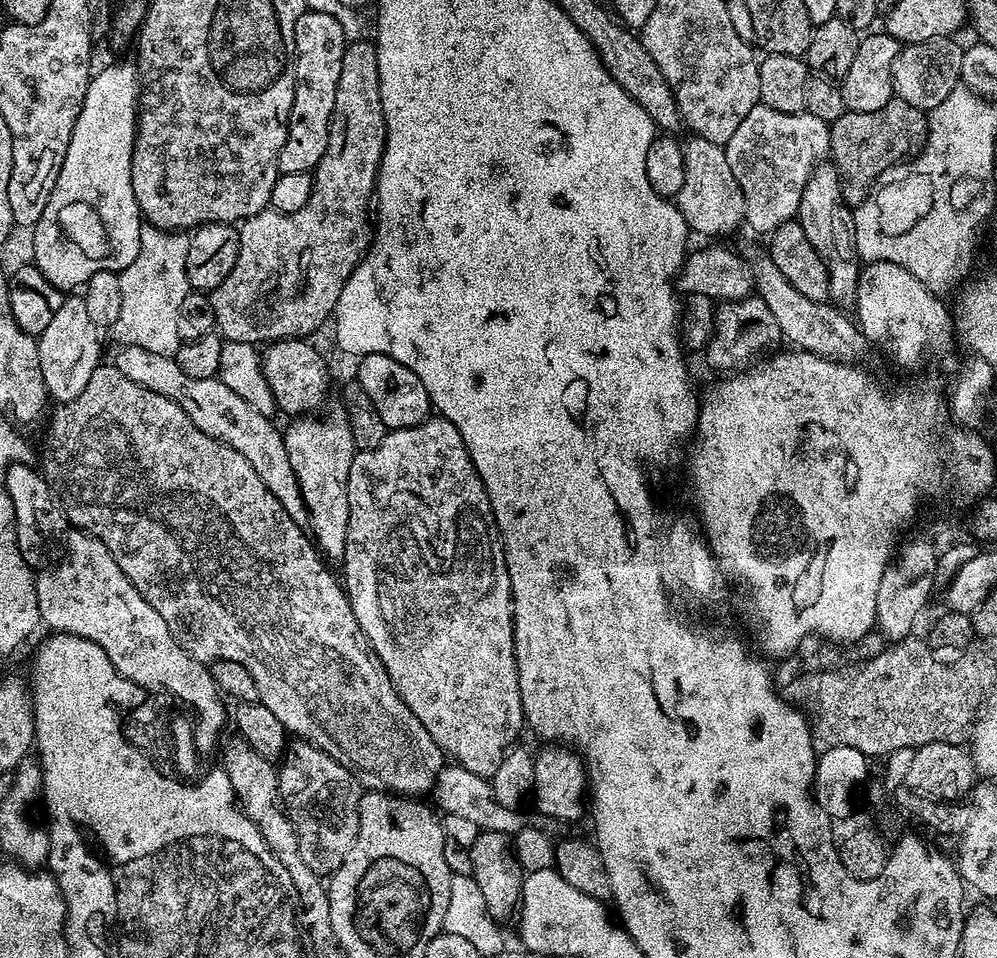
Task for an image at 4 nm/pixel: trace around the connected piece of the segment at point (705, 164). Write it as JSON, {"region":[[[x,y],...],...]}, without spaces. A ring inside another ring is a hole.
{"region":[[[693,135],[691,139],[683,141],[684,181],[682,190],[678,190],[674,197],[674,203],[693,233],[716,236],[719,232],[732,232],[746,220],[742,186],[738,186],[738,178],[734,178],[734,170],[730,170],[730,162],[726,162],[721,145],[706,142],[706,138],[698,135]]]}

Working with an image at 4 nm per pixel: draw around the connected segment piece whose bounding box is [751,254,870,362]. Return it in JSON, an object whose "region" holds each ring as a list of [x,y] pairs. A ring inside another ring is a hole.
{"region":[[[764,254],[757,260],[753,259],[751,265],[755,291],[766,302],[766,306],[770,306],[774,322],[780,324],[780,335],[785,341],[792,343],[789,345],[841,362],[860,362],[867,354],[868,348],[870,349],[869,341],[864,339],[863,332],[851,319],[848,321],[840,313],[843,311],[839,307],[828,302],[811,300],[806,298],[806,294],[798,294],[798,290],[794,290],[794,286],[790,286],[790,282],[782,278],[782,270],[774,266],[771,255]]]}

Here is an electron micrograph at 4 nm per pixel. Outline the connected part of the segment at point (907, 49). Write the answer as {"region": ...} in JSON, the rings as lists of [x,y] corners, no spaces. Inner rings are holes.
{"region":[[[937,38],[903,45],[898,58],[894,58],[892,67],[892,90],[895,99],[910,102],[910,106],[921,110],[936,108],[939,104],[947,105],[961,83],[960,71],[964,57],[961,45],[956,45],[954,41],[952,38]]]}

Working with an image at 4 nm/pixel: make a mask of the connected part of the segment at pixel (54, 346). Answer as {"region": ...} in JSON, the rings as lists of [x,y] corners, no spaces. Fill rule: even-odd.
{"region":[[[71,295],[65,297],[62,306],[50,318],[49,325],[37,337],[44,384],[49,397],[60,404],[73,401],[82,392],[102,358],[99,346],[101,333],[87,313],[85,300],[81,295]]]}

